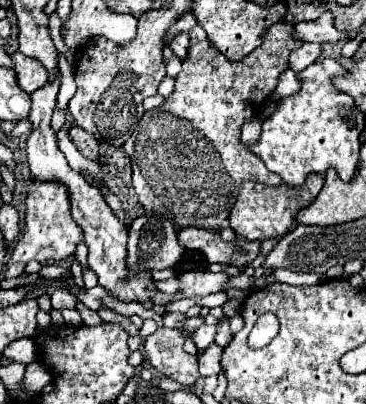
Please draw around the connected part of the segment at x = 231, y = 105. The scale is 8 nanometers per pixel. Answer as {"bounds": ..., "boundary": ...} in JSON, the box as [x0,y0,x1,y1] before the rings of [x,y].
{"bounds":[124,21,300,229],"boundary":[[[280,21],[268,29],[262,45],[256,51],[246,55],[242,61],[234,62],[216,51],[200,25],[190,29],[188,35],[190,51],[188,59],[182,63],[182,71],[176,77],[176,89],[162,107],[144,113],[134,135],[124,143],[124,151],[132,161],[132,187],[146,211],[168,215],[178,229],[220,229],[228,227],[228,211],[232,209],[242,181],[260,181],[266,185],[278,185],[282,181],[276,173],[268,171],[260,157],[242,145],[240,127],[250,121],[262,105],[266,105],[278,83],[278,75],[288,69],[290,51],[294,51],[300,43],[292,39],[292,25]]]}

